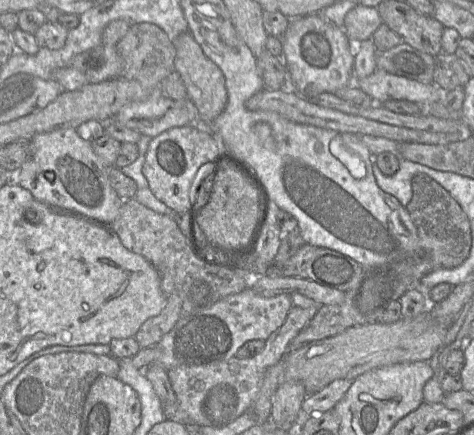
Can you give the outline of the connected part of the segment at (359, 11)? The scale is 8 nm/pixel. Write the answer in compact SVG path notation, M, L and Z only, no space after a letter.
M357 3L344 17L342 29L349 39L362 42L372 36L382 24L382 19L375 7Z

